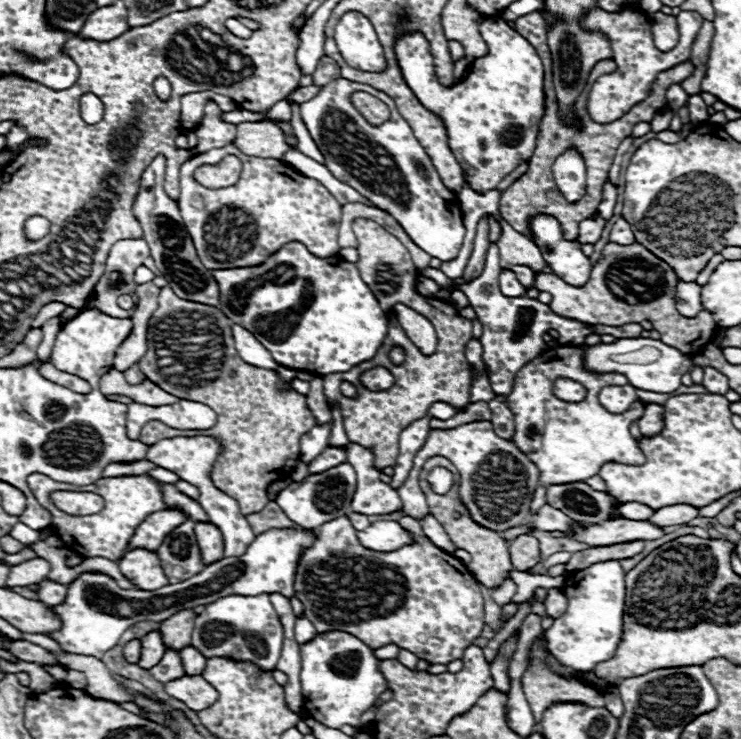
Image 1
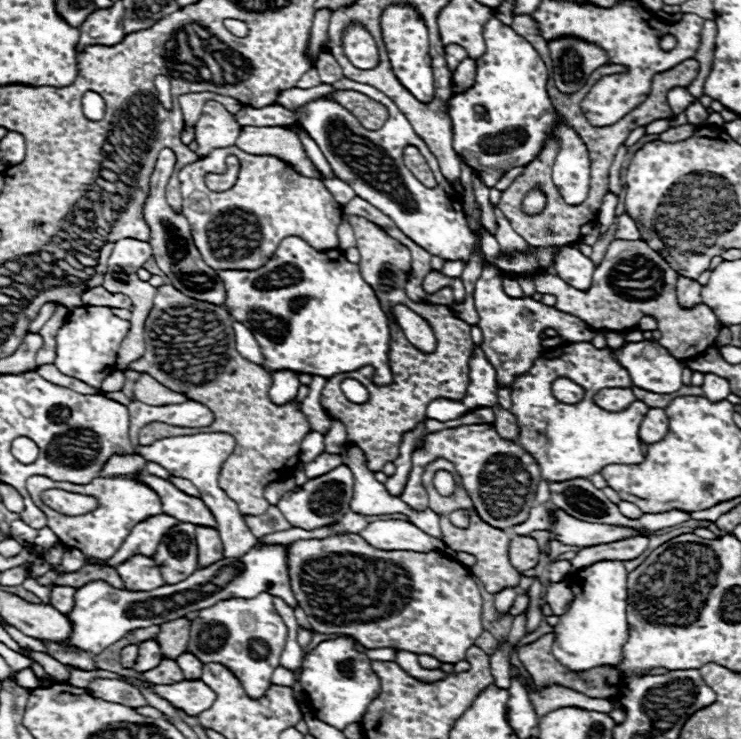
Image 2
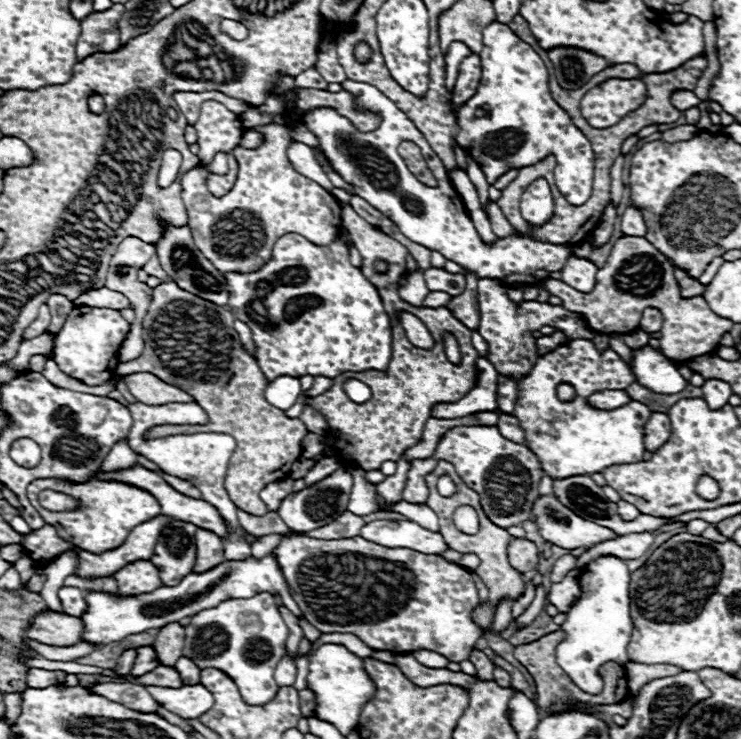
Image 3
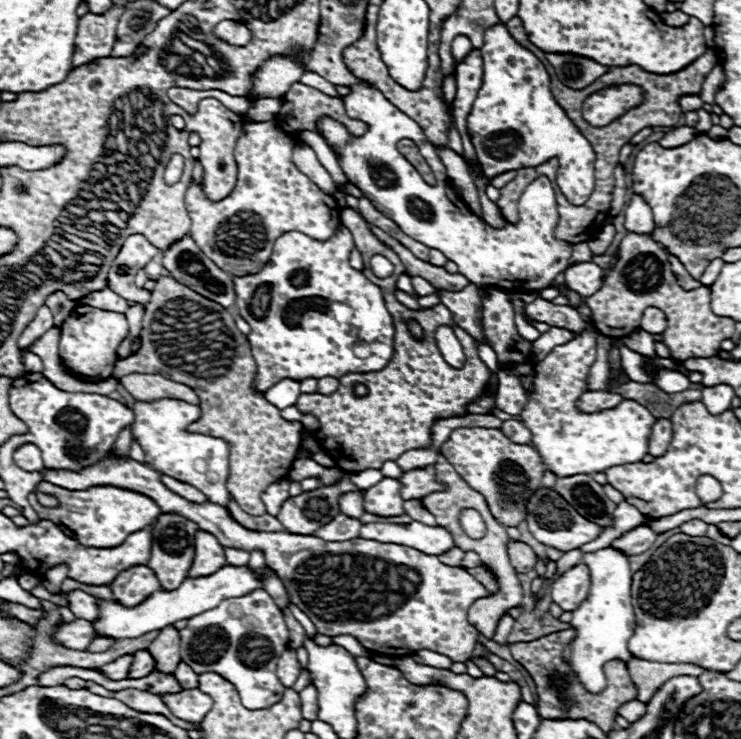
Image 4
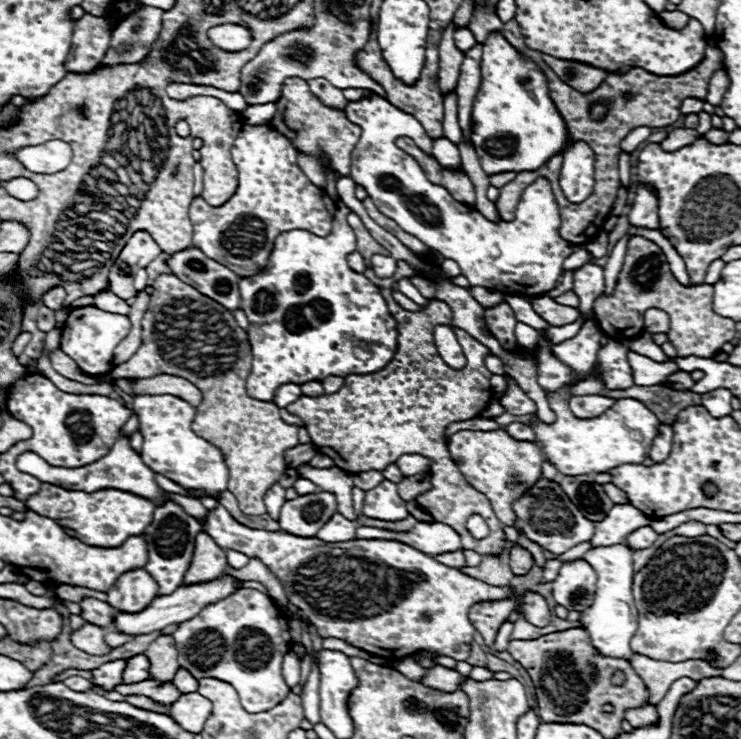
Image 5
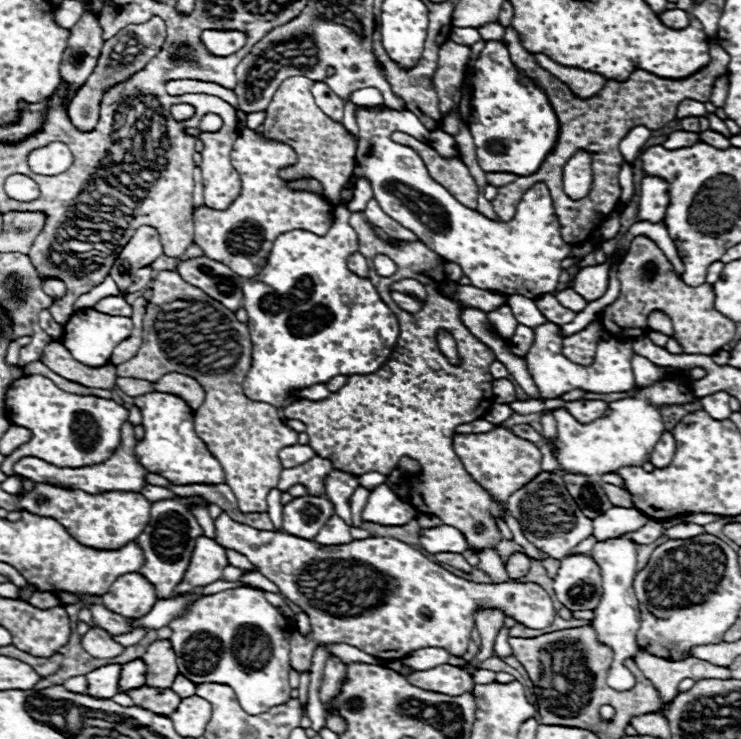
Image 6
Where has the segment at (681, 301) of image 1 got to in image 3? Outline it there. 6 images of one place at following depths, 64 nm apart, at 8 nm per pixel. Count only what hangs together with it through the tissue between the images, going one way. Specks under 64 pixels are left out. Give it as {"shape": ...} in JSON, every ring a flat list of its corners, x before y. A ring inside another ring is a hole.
{"shape":[[674,268,674,272,676,272,676,280,678,280,678,288,680,288,682,296,690,298,690,296,700,296,700,294,704,292,704,284,700,284,700,282,694,280,694,278,690,278,684,270]]}

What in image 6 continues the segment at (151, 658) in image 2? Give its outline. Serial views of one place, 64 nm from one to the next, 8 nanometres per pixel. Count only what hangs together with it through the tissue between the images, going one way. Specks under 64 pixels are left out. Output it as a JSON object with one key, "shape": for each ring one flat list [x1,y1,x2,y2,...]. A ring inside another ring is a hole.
{"shape":[[132,660,126,662,122,666,122,676,120,676,120,692,126,692,130,688,138,688,144,686,144,678,146,678,146,670,144,670,144,662,142,660]]}

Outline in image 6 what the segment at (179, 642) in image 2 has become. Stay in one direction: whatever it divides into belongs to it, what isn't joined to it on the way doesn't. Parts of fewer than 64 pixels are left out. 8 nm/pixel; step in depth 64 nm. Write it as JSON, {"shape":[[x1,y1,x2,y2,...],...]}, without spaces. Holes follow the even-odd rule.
{"shape":[[156,640,154,644,150,644,142,660,146,664,146,684,154,688,172,686,178,674,178,666,176,666,176,656,170,640]]}

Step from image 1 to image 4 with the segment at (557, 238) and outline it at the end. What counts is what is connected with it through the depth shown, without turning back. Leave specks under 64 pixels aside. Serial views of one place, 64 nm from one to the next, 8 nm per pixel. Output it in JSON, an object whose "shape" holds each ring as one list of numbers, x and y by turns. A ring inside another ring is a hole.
{"shape":[[576,262,566,268,564,272,564,282,568,288,578,292,580,296,592,296,598,292,602,284,602,268,596,266,594,262]]}

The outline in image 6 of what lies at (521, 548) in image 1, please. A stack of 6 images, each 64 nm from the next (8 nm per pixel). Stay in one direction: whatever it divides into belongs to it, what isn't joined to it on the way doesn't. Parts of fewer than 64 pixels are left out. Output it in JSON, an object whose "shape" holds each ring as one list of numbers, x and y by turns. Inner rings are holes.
{"shape":[[514,552,510,558,508,558,508,564,506,564,506,572,510,578,522,578,528,574,530,570,530,558,522,552]]}

